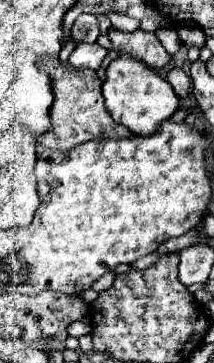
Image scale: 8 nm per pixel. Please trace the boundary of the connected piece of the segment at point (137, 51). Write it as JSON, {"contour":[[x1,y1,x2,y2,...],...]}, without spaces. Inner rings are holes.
{"contour":[[113,27,109,29,107,35,113,43,113,49,117,49,121,55,133,55,153,69,161,69,171,61,171,55,163,49,159,39,149,31,137,29,133,33,127,33]]}

